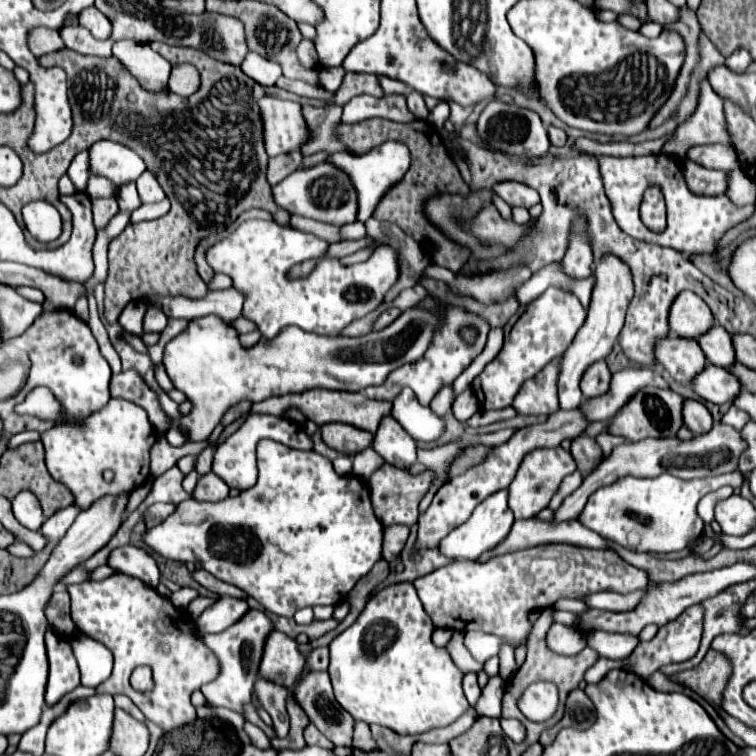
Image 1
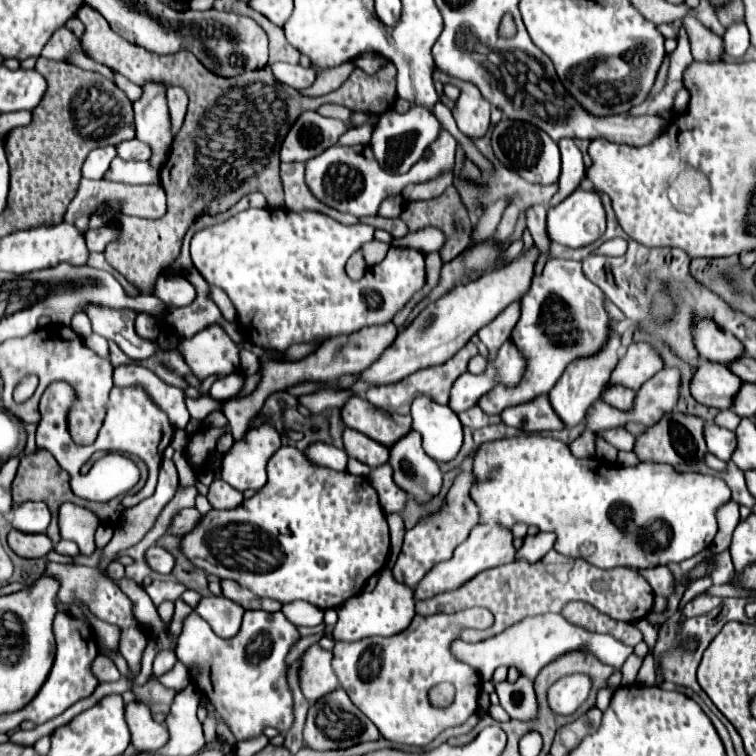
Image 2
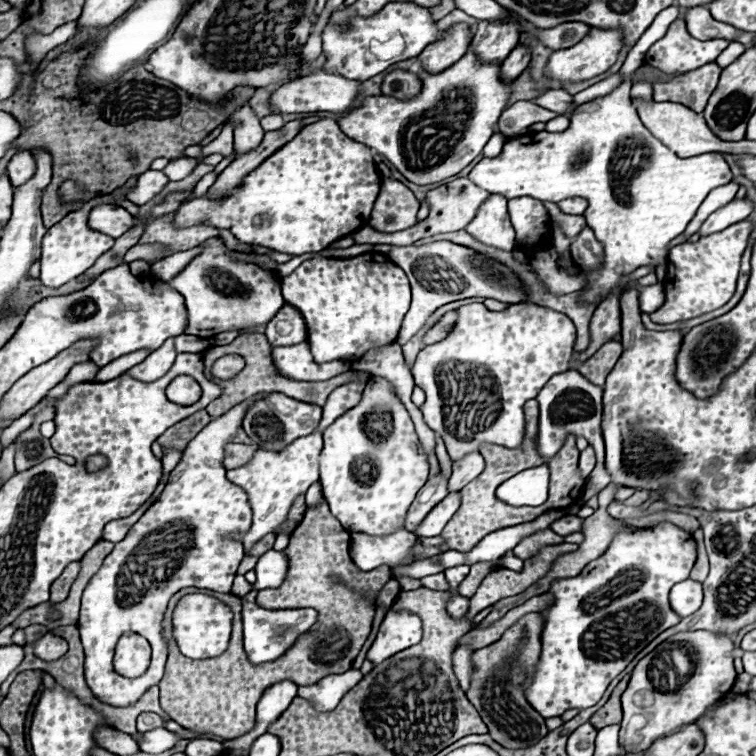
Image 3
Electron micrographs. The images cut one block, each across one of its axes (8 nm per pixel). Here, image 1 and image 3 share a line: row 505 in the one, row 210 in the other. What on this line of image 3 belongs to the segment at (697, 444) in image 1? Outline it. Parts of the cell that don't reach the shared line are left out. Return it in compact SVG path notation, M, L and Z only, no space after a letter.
M572 198L572 200L560 202L558 208L560 208L564 214L584 214L584 210L588 208L588 202L586 202L586 200L580 200L580 198Z

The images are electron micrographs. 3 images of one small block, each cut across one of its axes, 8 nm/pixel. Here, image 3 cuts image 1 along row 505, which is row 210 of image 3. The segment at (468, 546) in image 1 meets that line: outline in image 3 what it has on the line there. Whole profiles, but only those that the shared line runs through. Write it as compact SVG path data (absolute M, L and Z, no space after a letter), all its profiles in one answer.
M490 196L488 202L484 202L484 208L480 208L480 212L476 214L476 220L468 224L466 232L486 246L492 246L504 252L516 250L514 228L510 224L506 204L508 200L504 196Z

